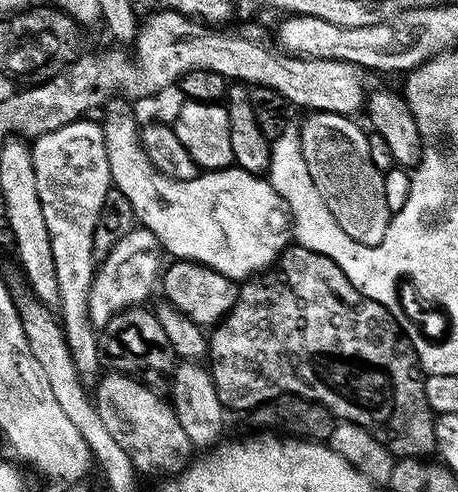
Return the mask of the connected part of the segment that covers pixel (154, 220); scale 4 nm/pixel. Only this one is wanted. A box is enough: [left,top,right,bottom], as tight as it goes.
[101,98,289,282]

